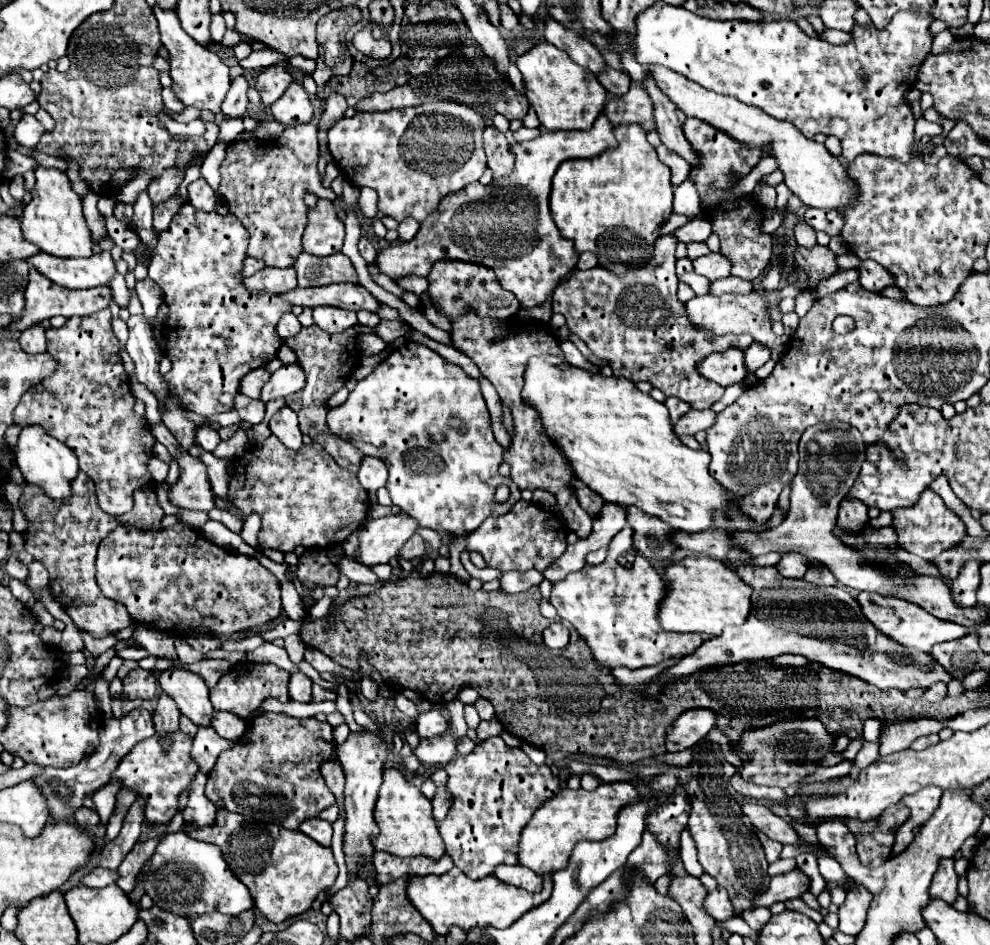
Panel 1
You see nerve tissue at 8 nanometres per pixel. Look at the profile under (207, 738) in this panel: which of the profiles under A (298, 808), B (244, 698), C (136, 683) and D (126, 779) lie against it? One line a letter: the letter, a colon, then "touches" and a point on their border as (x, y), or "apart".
A: touches (217, 757)
B: apart
C: apart
D: touches (192, 758)

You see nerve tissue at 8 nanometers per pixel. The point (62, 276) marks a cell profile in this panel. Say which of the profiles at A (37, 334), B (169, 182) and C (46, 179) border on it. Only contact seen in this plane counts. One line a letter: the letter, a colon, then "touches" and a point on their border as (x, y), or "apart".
A: apart
B: apart
C: touches (65, 257)

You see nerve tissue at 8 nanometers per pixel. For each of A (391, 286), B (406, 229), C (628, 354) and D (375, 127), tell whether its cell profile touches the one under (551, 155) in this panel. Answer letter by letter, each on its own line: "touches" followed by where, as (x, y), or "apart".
A: touches (386, 276)
B: touches (413, 237)
C: touches (555, 287)
D: touches (444, 198)

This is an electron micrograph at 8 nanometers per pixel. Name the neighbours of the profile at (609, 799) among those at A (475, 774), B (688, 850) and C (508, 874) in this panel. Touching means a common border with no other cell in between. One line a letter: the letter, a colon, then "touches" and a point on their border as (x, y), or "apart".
A: touches (528, 822)
B: apart
C: touches (530, 870)

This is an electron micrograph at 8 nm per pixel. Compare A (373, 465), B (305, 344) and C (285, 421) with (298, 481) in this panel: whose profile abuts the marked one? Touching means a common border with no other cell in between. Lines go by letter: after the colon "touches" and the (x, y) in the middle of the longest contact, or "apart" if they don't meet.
A: touches (362, 486)
B: touches (333, 459)
C: touches (285, 445)

